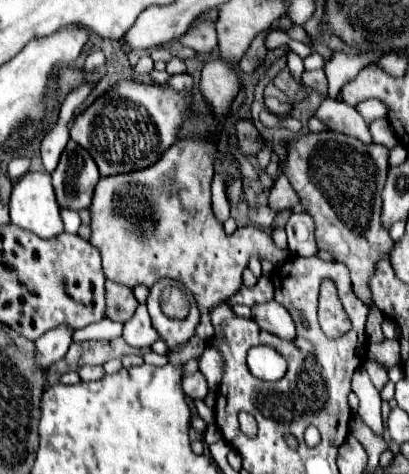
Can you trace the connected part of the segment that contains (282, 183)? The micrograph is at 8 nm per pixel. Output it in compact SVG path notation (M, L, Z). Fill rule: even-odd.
M280 175L270 191L270 197L268 197L268 205L270 209L274 211L280 211L280 209L292 209L294 205L298 203L298 197L296 197L296 191L292 189L292 185L288 183L288 179L284 175Z

